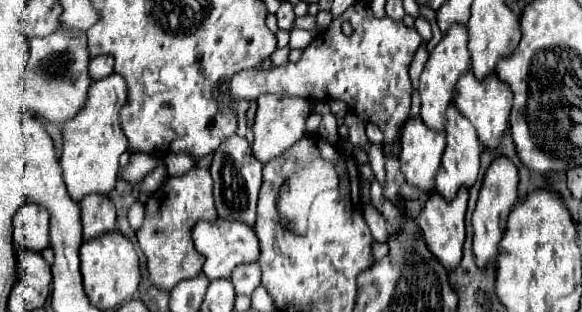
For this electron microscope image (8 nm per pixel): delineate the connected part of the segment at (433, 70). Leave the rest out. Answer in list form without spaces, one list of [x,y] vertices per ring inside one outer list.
[[[453,24],[441,38],[441,42],[431,50],[429,60],[421,72],[419,94],[421,94],[421,120],[431,130],[443,130],[445,110],[453,98],[453,86],[459,76],[469,70],[469,50],[467,50],[467,28],[463,24]]]

